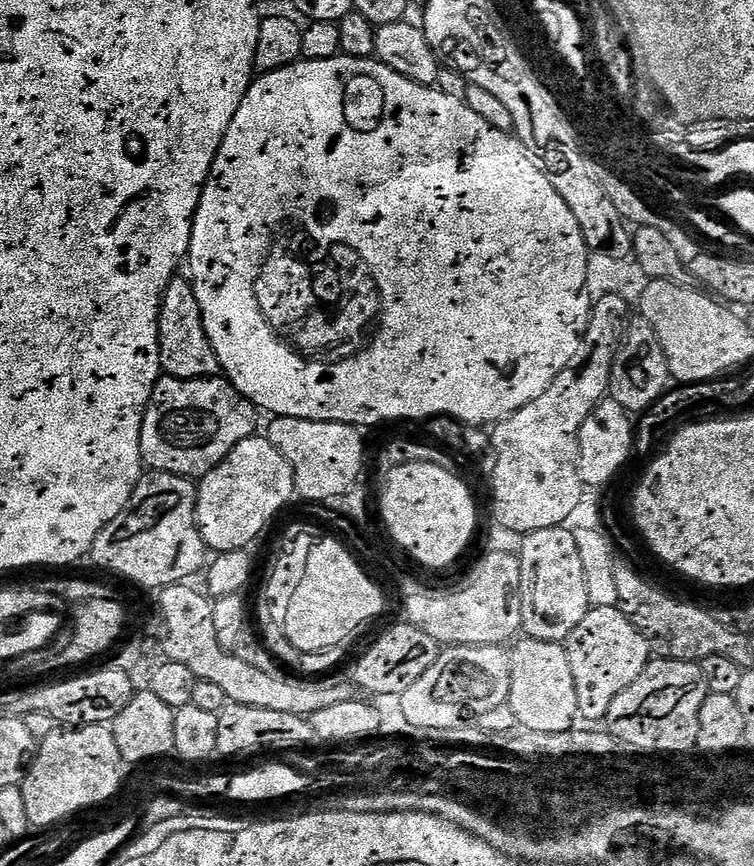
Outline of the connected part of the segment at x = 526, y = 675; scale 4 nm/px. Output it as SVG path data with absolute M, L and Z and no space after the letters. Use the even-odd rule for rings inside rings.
M524 638L516 646L510 652L512 669L507 707L514 710L517 725L544 734L572 730L578 720L578 694L574 691L570 658L564 644L543 644L540 640Z

